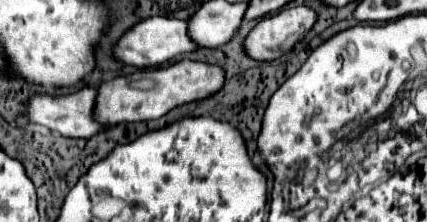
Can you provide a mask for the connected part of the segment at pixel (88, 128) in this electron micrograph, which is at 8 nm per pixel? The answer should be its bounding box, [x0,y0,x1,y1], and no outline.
[25,87,101,139]

